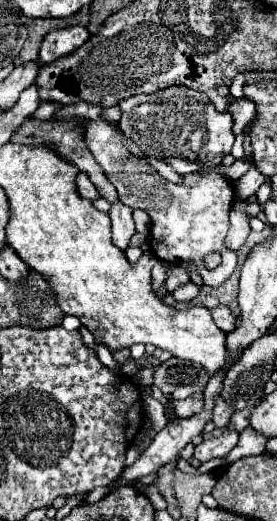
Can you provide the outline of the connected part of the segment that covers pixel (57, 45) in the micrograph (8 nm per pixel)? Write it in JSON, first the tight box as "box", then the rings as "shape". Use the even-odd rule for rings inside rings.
{"box":[40,25,90,63],"shape":[[[82,25],[48,31],[40,43],[40,61],[52,63],[56,59],[62,59],[70,55],[74,49],[78,49],[80,45],[84,45],[88,37],[90,37],[88,29]]]}

